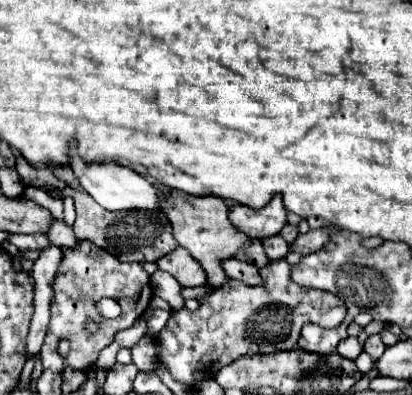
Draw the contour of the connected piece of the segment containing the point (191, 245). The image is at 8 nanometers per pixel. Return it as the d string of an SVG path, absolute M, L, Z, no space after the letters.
M171 190L171 194L165 200L161 200L161 204L163 204L161 206L163 212L167 214L167 218L173 224L175 240L183 248L187 248L189 254L203 266L203 270L207 272L209 284L213 288L221 286L227 280L227 276L223 274L223 268L221 268L221 260L235 256L237 250L249 242L249 238L229 222L227 202L219 196L189 196L185 192Z

